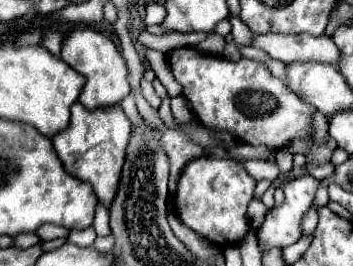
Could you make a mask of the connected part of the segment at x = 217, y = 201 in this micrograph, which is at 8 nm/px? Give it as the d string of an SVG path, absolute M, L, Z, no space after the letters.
M198 157L186 165L178 181L176 203L180 205L180 219L200 237L214 245L236 245L250 229L246 209L254 195L256 179L234 159Z

